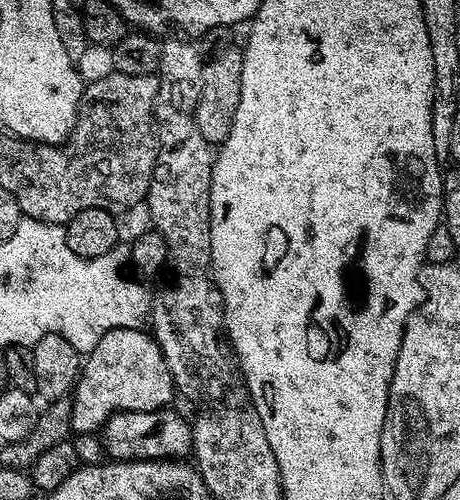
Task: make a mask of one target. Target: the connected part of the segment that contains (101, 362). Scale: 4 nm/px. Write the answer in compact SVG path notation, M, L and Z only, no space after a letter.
M119 328L102 334L98 346L83 357L76 387L71 393L72 432L99 433L116 412L149 412L169 407L174 385L166 358L147 331Z

